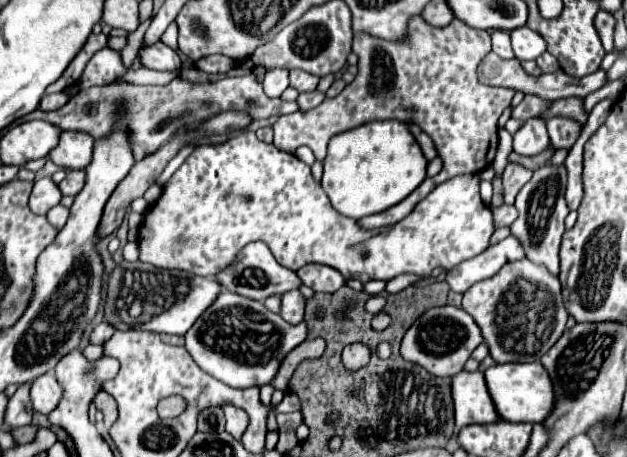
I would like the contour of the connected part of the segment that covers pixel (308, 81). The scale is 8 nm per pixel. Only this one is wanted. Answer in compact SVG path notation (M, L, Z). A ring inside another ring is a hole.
M292 69L290 71L290 87L294 87L298 93L308 93L314 91L318 85L318 77L310 75L302 69Z

